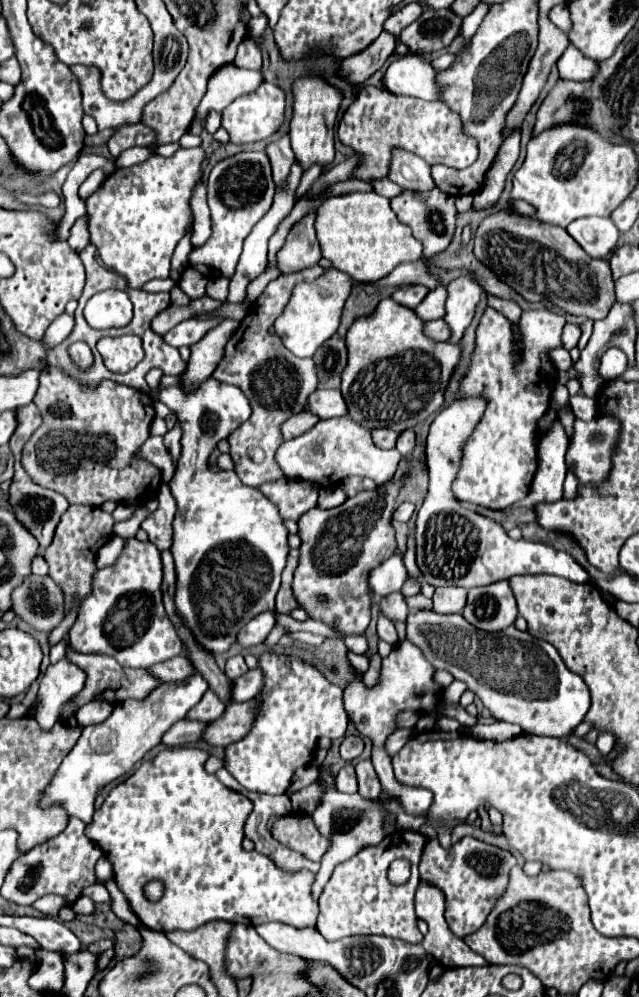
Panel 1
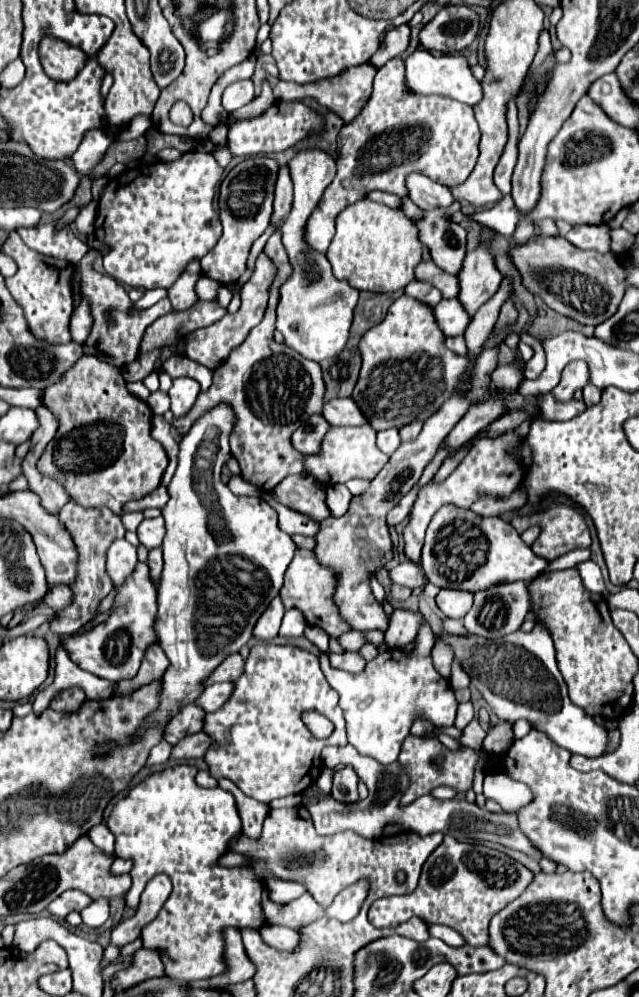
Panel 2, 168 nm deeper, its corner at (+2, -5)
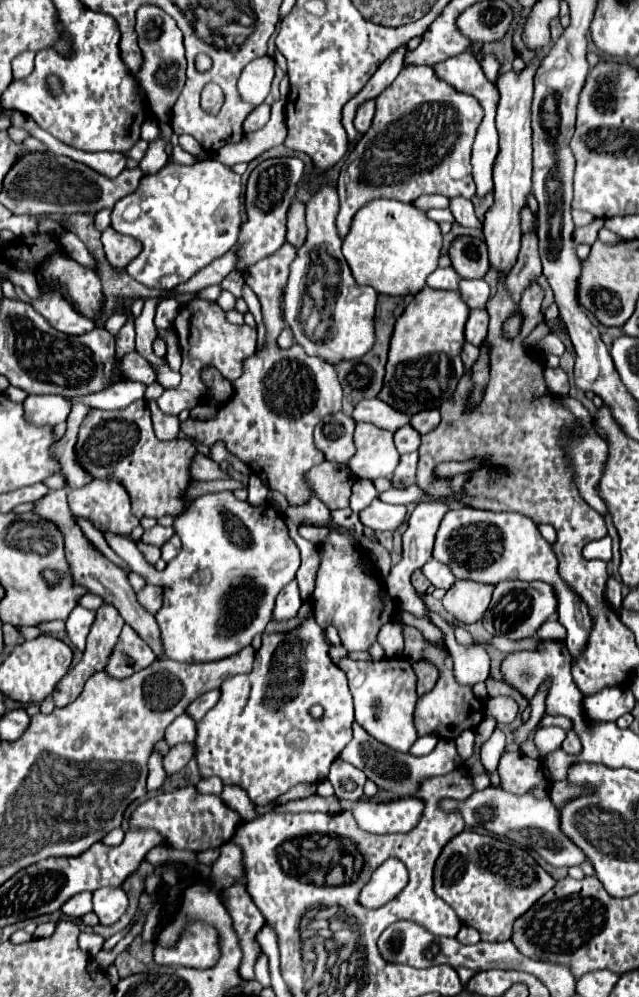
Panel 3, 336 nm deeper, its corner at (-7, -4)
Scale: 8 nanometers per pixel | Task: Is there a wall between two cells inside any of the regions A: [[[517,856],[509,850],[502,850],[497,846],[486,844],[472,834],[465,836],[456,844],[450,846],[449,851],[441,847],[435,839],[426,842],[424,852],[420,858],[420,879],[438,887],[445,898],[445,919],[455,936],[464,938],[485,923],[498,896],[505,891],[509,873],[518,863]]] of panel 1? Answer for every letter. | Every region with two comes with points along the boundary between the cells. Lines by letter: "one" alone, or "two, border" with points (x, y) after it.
A: one

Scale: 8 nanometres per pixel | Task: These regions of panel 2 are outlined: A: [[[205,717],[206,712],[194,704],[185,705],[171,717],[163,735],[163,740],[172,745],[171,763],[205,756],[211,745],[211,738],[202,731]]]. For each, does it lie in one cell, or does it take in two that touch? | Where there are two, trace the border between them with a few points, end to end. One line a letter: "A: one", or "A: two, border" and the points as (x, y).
A: two, border (201, 731), (199, 730), (184, 736), (172, 746)

